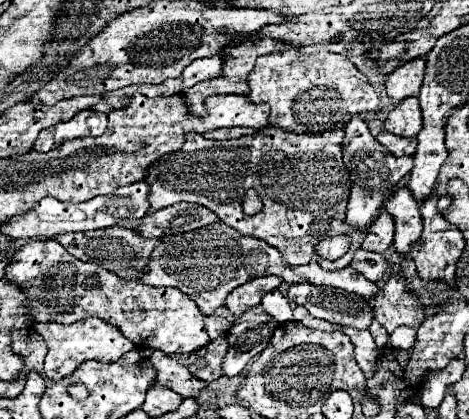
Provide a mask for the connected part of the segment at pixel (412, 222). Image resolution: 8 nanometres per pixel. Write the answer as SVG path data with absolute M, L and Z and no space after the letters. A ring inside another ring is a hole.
M404 186L402 190L396 190L394 196L386 202L386 210L396 222L394 250L398 254L408 254L410 246L420 238L420 232L422 232L418 202L412 196L412 192Z

